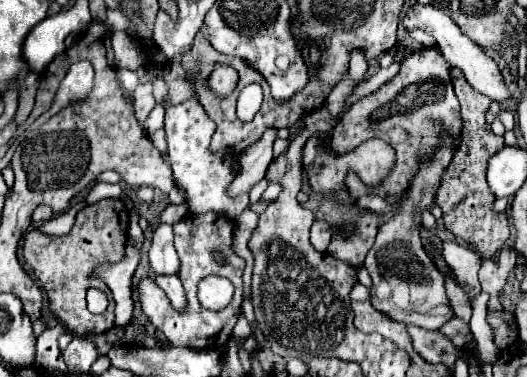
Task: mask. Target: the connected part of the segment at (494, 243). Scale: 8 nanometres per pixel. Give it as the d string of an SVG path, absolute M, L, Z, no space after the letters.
M451 68L451 80L455 94L461 102L461 116L463 116L463 132L461 142L455 158L451 160L447 172L443 174L441 186L435 192L435 204L443 210L443 222L449 232L453 232L457 238L463 238L467 244L471 244L483 258L491 258L509 238L509 222L505 214L493 212L493 200L485 172L489 158L499 152L505 142L503 136L495 136L491 132L491 126L485 120L485 110L491 108L491 98L483 96L481 92L475 92L467 80L463 80L463 72L459 68Z

